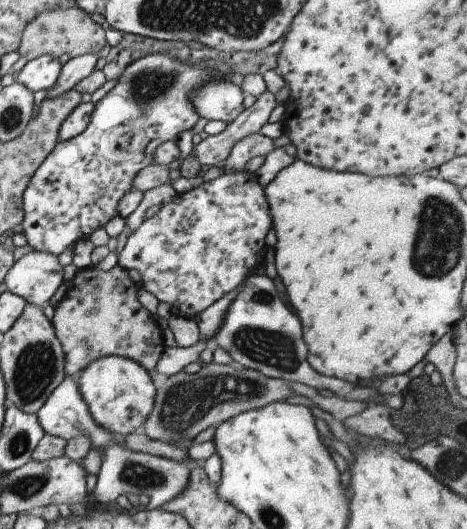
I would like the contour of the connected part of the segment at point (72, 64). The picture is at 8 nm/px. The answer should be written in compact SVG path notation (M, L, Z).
M88 53L68 59L66 63L61 65L54 85L46 89L46 94L42 99L54 99L54 97L64 95L66 91L72 90L78 81L82 81L84 77L88 77L94 71L95 63L96 55L88 55Z

